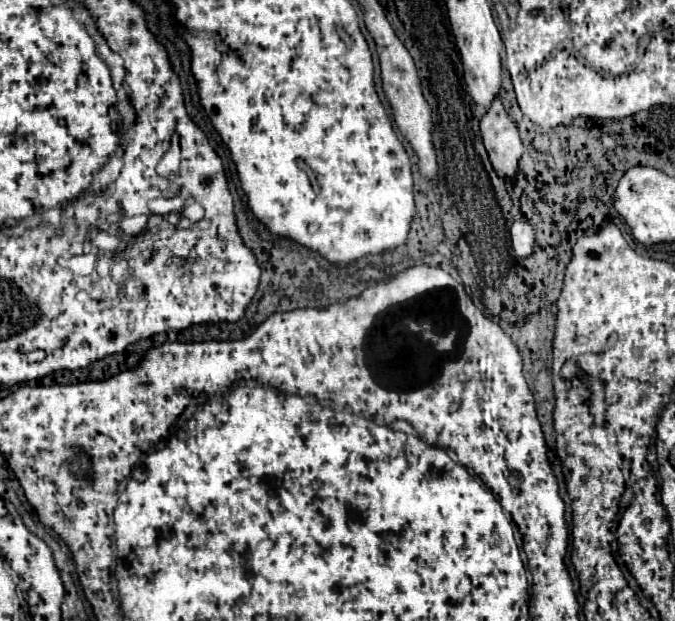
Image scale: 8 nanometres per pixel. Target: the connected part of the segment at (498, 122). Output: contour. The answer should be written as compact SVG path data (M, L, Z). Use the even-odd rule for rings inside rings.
M495 97L487 113L481 117L481 135L495 171L501 177L511 177L517 171L523 145L517 125L509 119L499 97Z

